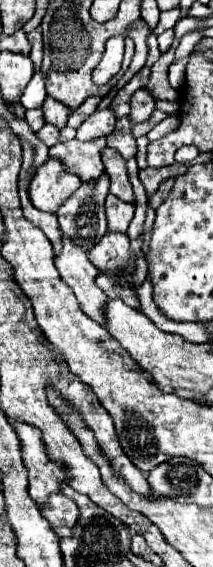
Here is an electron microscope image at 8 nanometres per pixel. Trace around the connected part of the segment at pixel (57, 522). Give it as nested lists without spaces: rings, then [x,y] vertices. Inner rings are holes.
[[[53,494],[41,512],[59,538],[73,536],[73,526],[79,518],[79,508],[71,498],[63,494]]]

